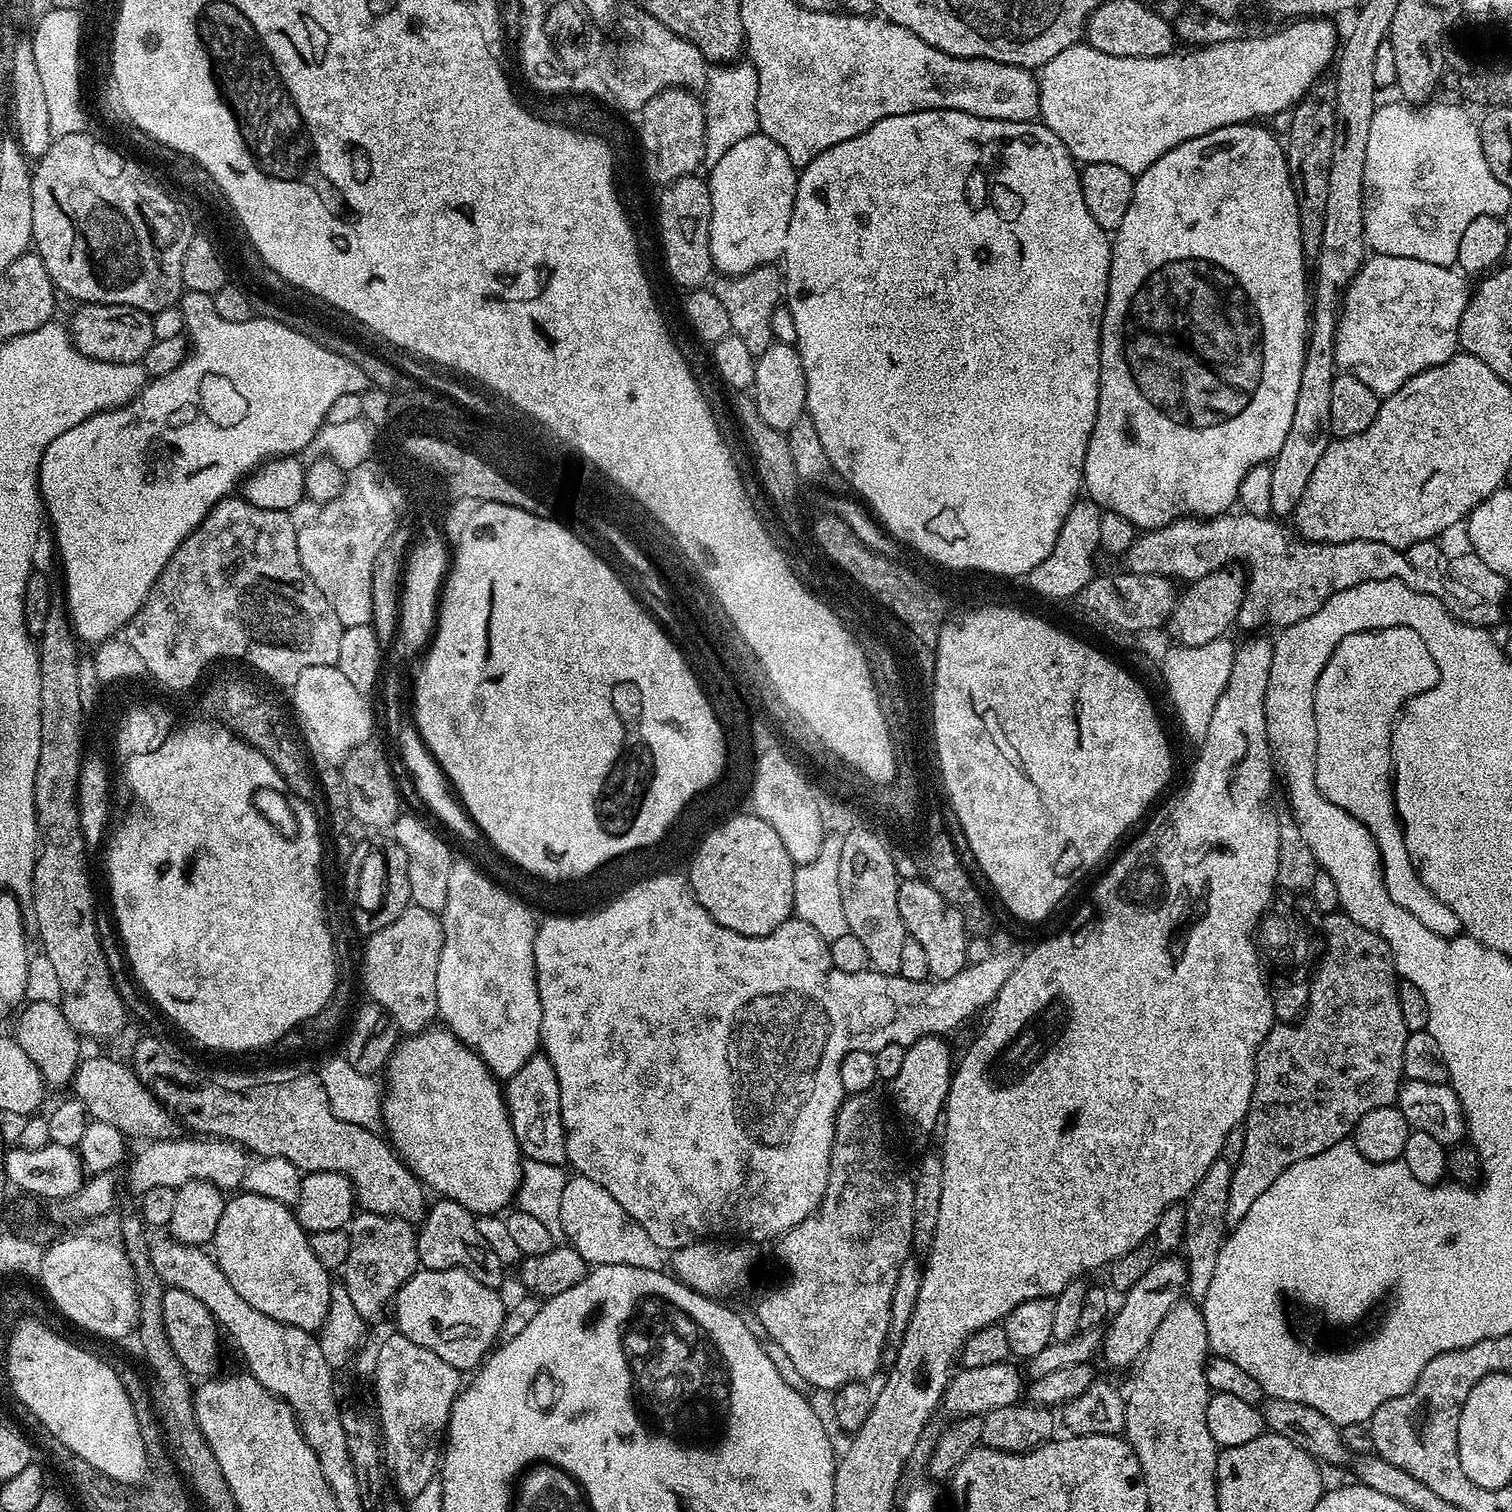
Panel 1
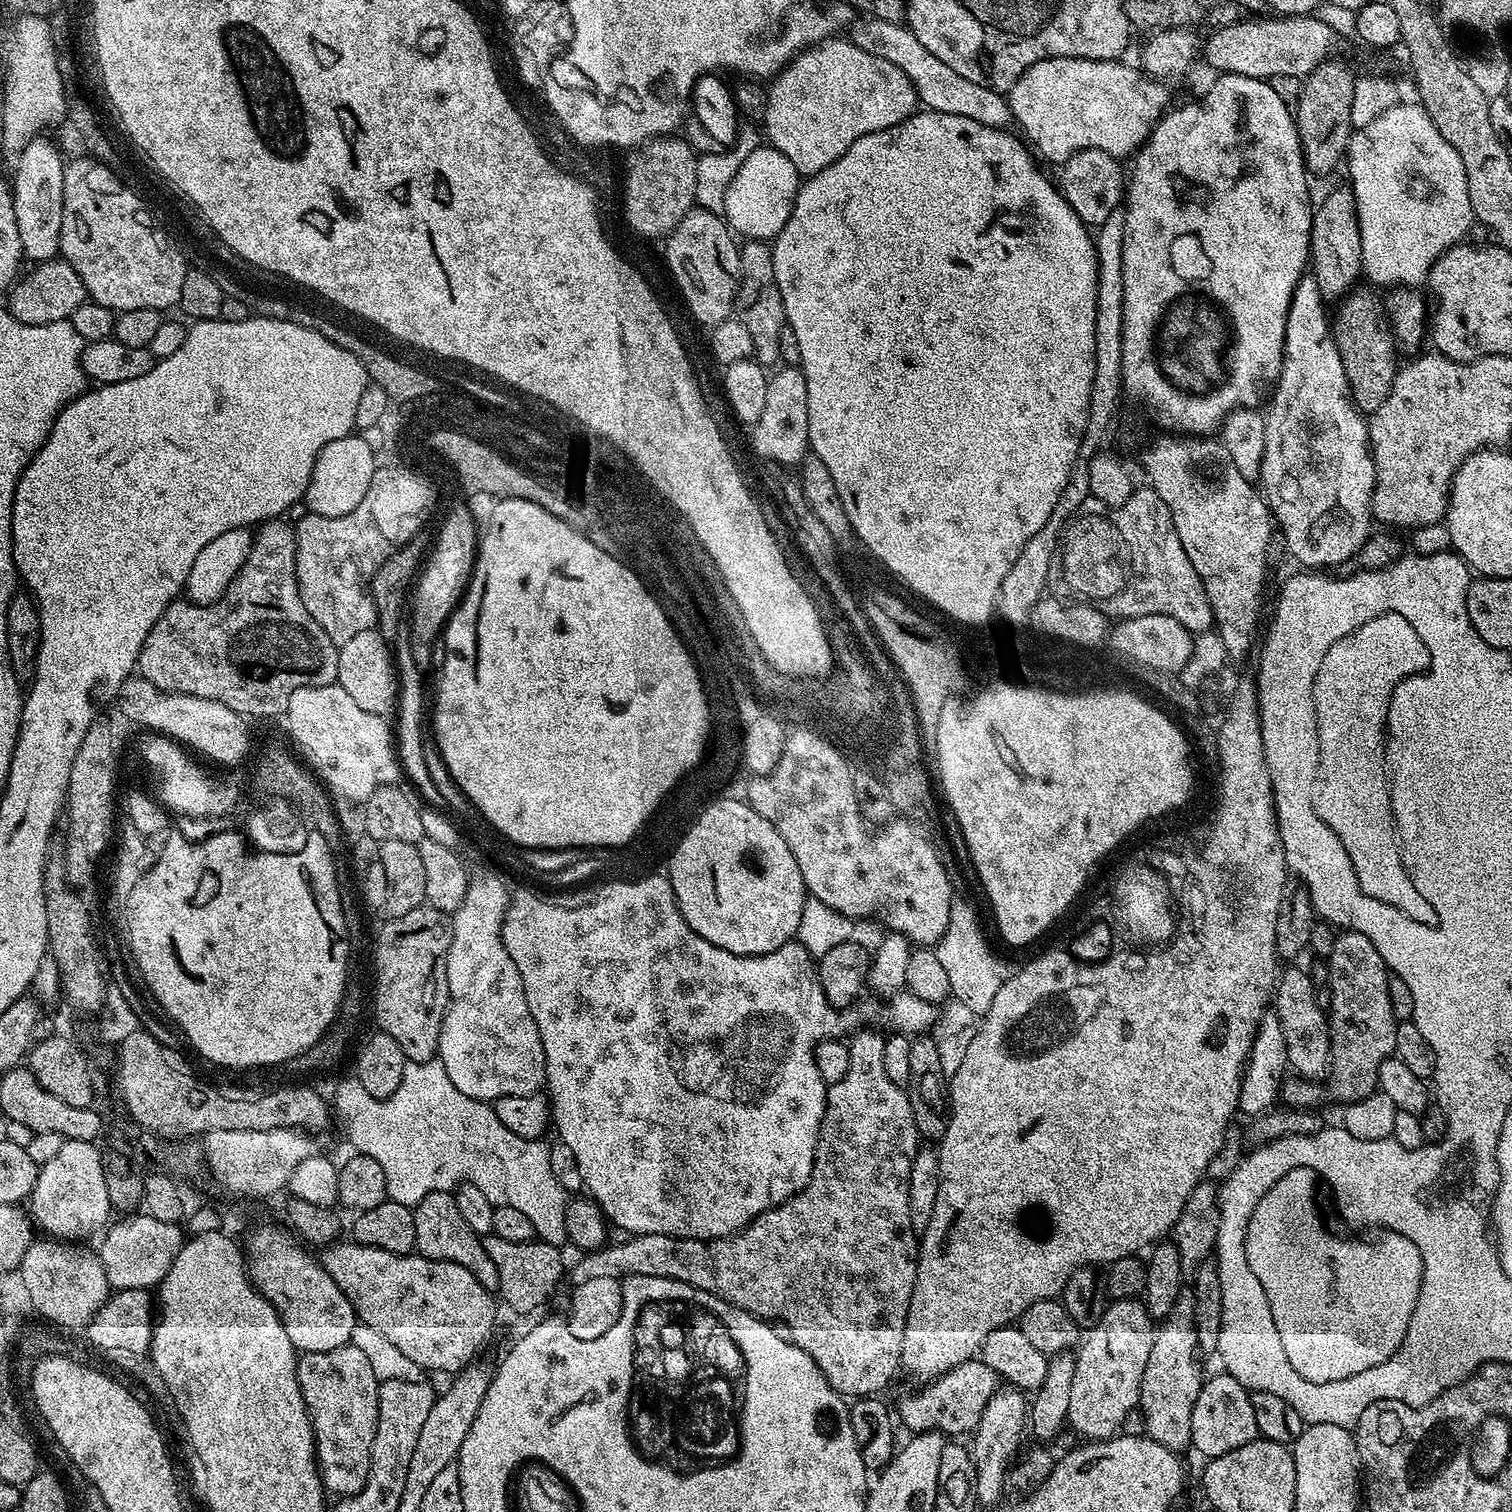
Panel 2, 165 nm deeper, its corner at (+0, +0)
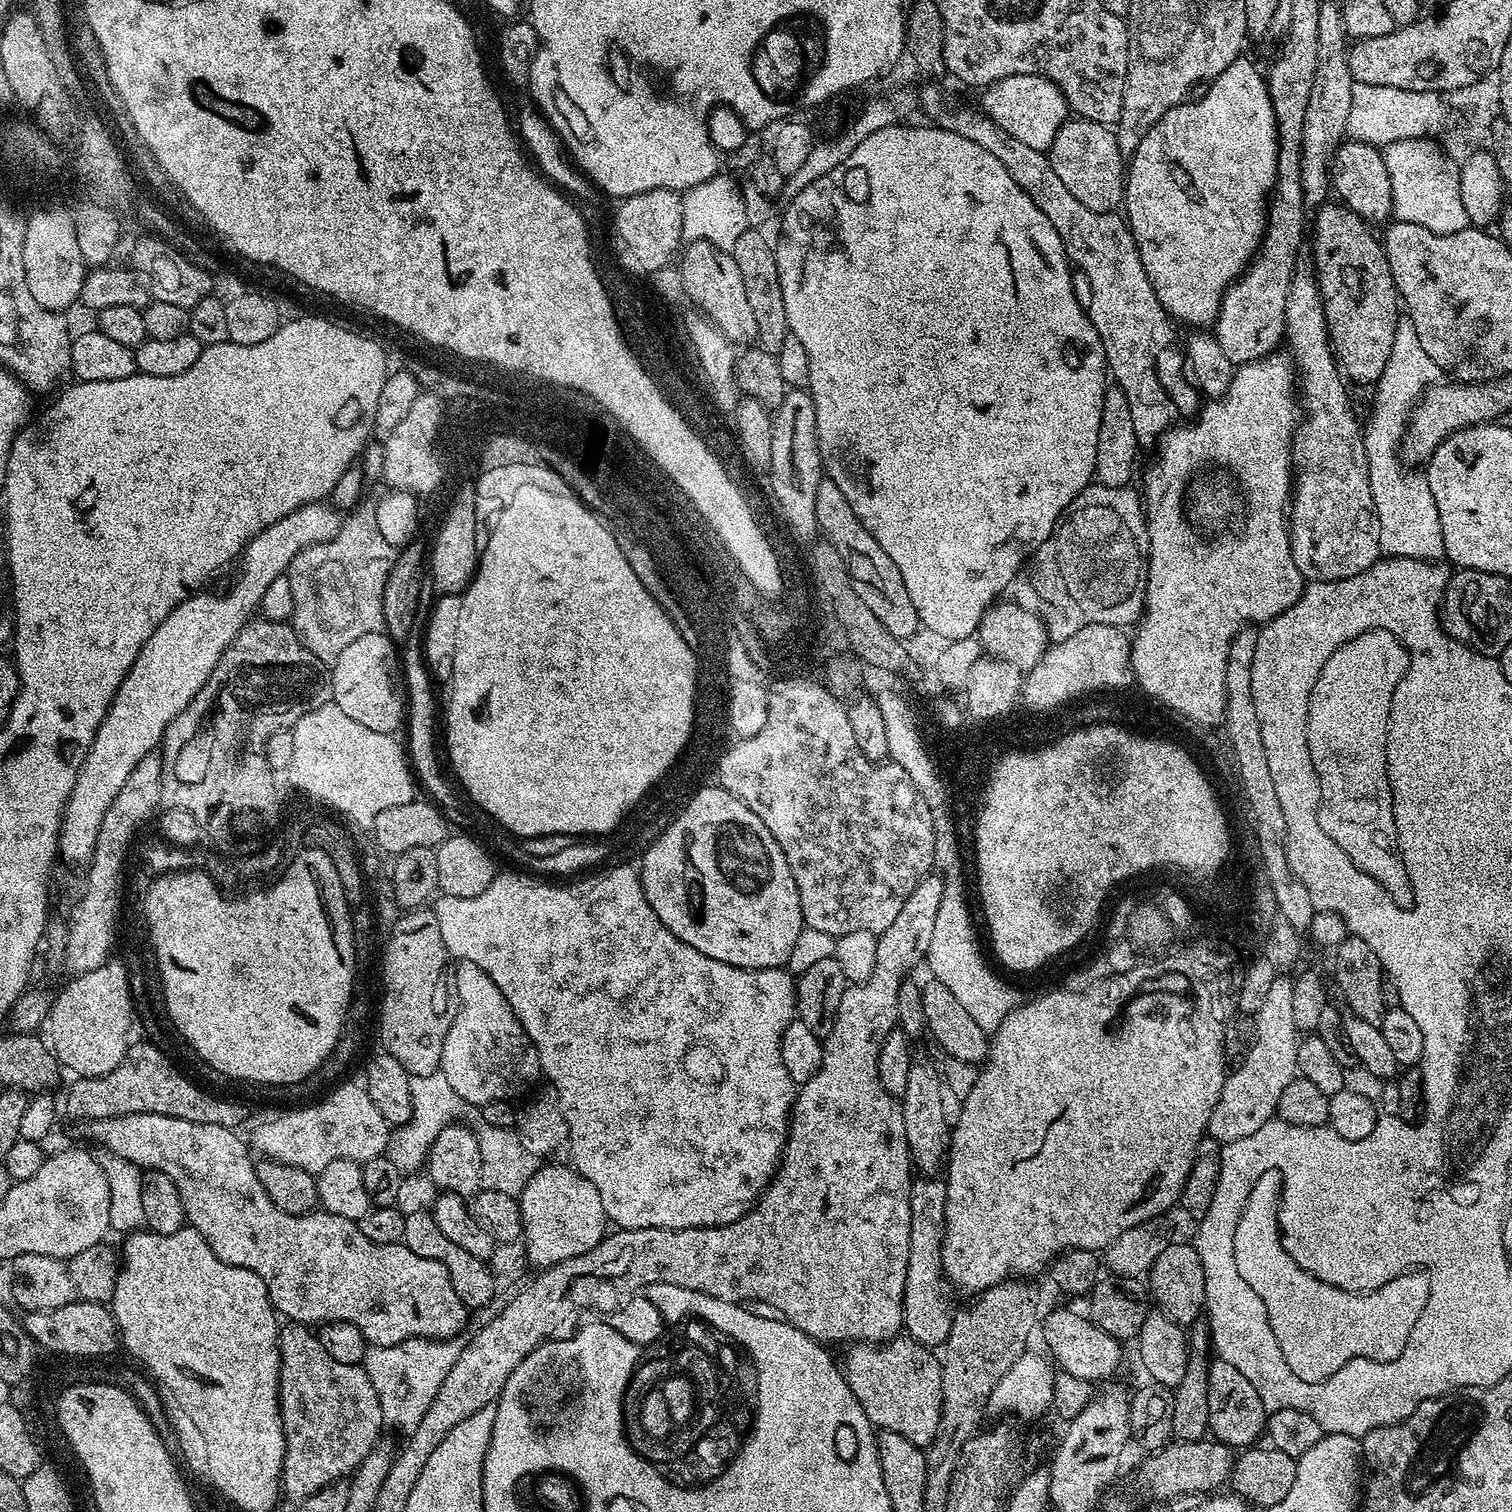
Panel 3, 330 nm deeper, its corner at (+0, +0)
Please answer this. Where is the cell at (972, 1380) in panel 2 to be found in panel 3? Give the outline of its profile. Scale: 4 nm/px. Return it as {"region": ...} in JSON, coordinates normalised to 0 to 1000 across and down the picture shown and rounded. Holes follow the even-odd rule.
{"region":[[[593,885],[583,889],[563,888],[558,892],[557,907],[558,913],[562,917],[567,930],[573,935],[577,945],[597,948],[602,954],[613,956],[618,952],[623,935],[623,906],[622,897],[614,890],[608,889],[603,885]]]}

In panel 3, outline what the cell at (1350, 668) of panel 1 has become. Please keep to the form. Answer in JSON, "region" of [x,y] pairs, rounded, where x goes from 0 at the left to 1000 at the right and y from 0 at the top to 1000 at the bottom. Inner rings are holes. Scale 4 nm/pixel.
{"region":[[[910,415],[903,419],[892,420],[892,423],[886,424],[881,432],[876,435],[876,440],[874,440],[868,450],[868,454],[865,458],[863,483],[861,485],[865,516],[870,518],[869,539],[871,548],[878,556],[880,556],[882,560],[886,560],[888,565],[892,568],[894,574],[899,577],[901,581],[908,583],[915,597],[916,595],[923,601],[923,604],[927,606],[930,603],[935,603],[937,596],[933,591],[933,587],[930,587],[930,577],[922,556],[922,529],[919,525],[919,508],[917,507],[915,478],[918,471],[918,463],[921,460],[926,444],[929,444],[929,440],[929,427],[922,425],[919,417]]]}

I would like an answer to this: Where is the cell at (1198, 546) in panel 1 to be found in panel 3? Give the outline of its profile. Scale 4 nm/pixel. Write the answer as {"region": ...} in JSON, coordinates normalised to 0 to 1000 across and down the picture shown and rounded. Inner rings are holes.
{"region":[[[723,319],[699,344],[701,365],[698,368],[701,368],[701,378],[706,384],[706,394],[693,394],[693,389],[683,389],[683,397],[690,402],[688,409],[696,424],[708,422],[710,417],[716,417],[714,413],[749,414],[756,407],[759,384],[759,343],[755,329],[749,324]]]}

